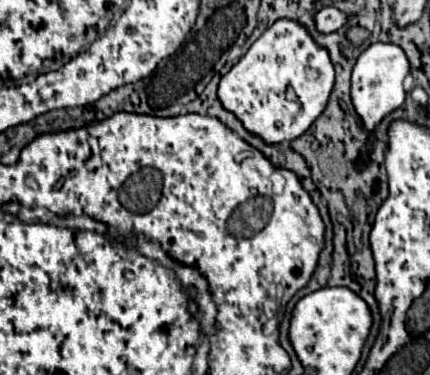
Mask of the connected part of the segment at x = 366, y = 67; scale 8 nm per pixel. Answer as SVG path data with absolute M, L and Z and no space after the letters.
M390 42L370 44L358 56L356 66L352 70L352 102L368 132L374 132L374 128L386 114L390 114L402 106L404 96L406 96L404 78L408 76L408 72L410 72L410 62L408 62L404 50Z

